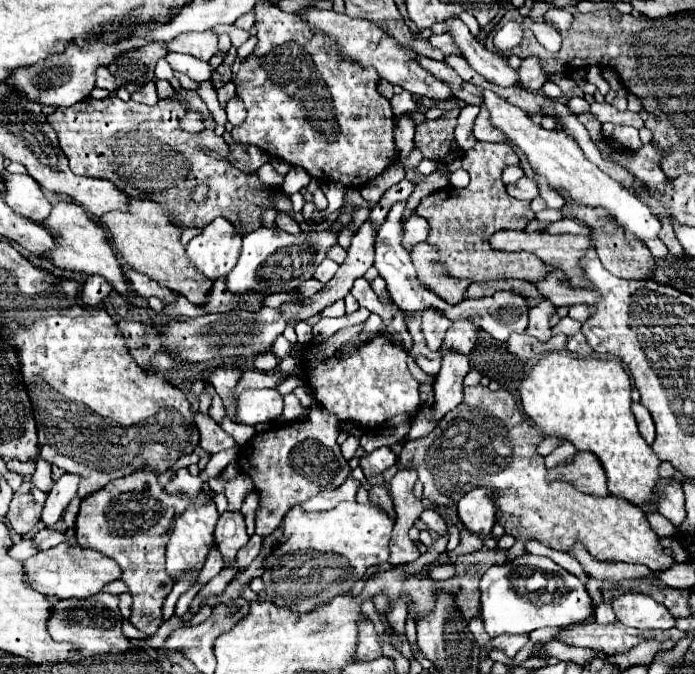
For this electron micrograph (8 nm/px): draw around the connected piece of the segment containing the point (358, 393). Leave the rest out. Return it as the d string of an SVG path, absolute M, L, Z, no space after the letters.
M377 334L369 342L355 346L355 344L345 344L347 354L337 360L337 356L325 358L319 356L319 344L311 348L307 354L307 376L309 376L309 386L321 406L325 406L329 412L333 412L339 420L353 420L357 422L363 430L381 430L385 426L397 426L401 422L411 420L417 414L419 408L419 382L411 376L407 368L407 352L401 346L391 344L385 336Z

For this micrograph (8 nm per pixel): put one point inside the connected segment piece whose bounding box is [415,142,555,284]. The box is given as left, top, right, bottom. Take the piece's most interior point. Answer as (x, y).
(461, 221)

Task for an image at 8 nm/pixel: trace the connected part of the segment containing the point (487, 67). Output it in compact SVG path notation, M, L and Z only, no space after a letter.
M449 18L445 22L451 24L451 36L475 72L497 86L517 86L517 72L507 64L507 58L501 52L489 52L483 48L459 18Z

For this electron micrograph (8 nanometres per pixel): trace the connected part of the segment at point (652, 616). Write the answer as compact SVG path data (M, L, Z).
M627 592L613 600L613 610L619 622L641 630L669 630L675 626L675 618L669 610L641 592Z

